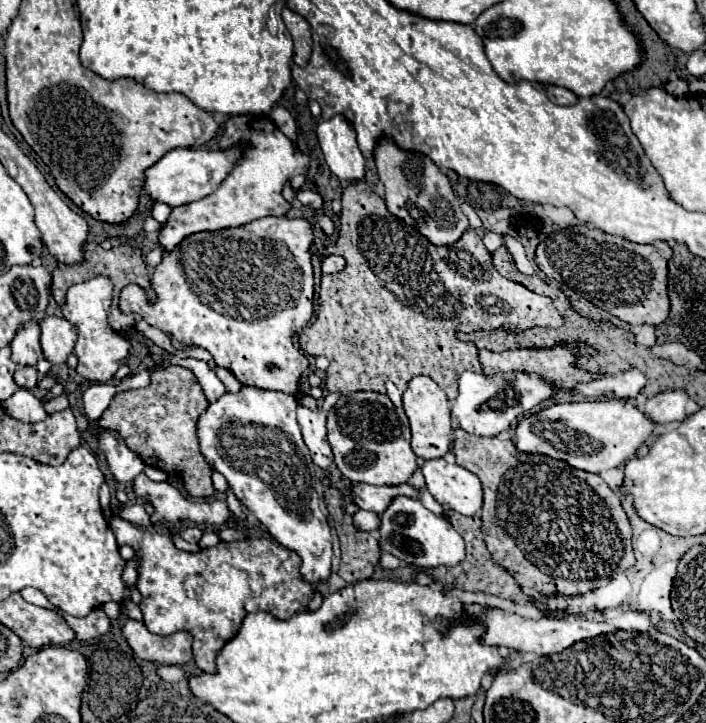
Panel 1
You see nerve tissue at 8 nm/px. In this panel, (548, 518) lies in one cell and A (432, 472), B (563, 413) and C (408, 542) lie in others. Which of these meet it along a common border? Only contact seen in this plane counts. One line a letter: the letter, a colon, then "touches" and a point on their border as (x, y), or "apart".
A: touches (479, 481)
B: touches (553, 457)
C: apart

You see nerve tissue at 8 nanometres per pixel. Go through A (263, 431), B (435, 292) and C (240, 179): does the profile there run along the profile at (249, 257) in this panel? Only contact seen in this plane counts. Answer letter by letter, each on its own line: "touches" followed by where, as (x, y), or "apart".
A: touches (268, 389)
B: touches (298, 345)
C: touches (222, 229)

